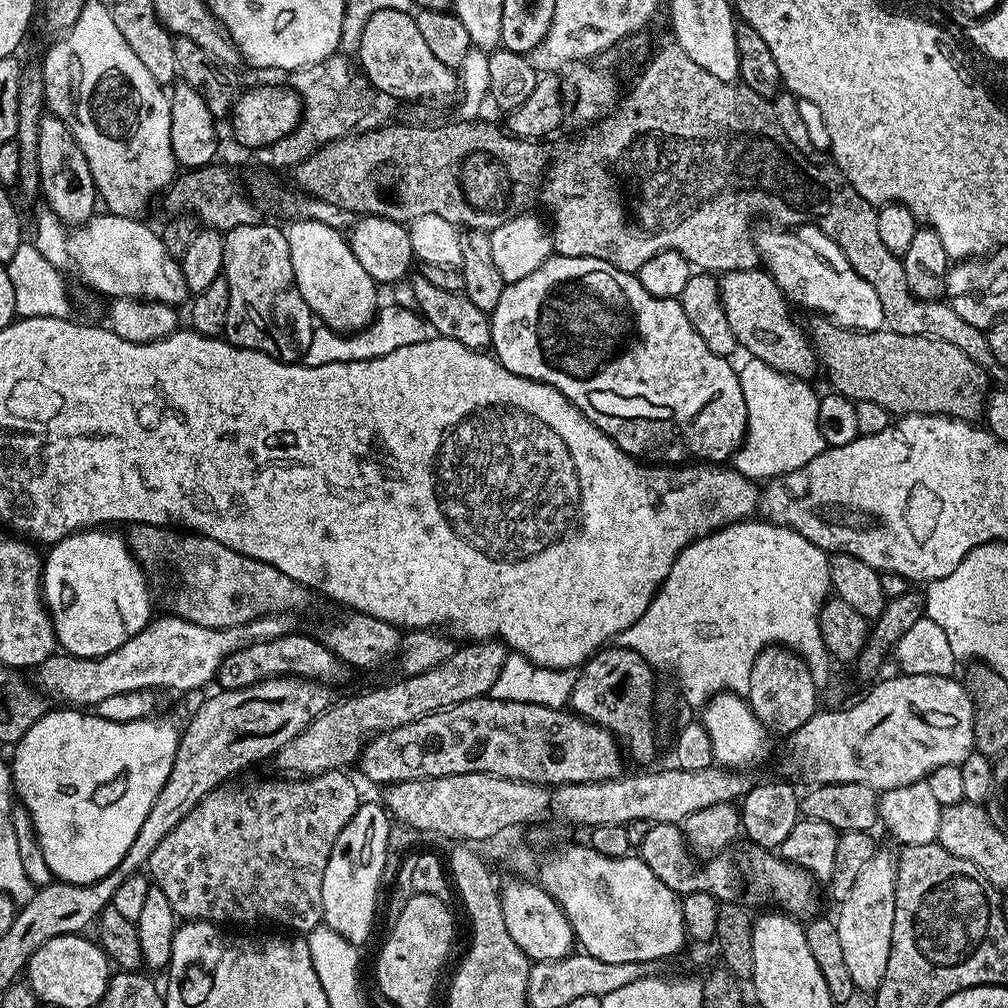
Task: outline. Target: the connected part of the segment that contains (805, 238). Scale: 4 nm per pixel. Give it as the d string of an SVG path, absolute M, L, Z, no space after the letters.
M801 224L791 230L780 226L768 227L772 228L755 233L756 251L763 267L772 275L776 285L783 290L793 305L801 304L802 307L809 308L809 313L827 316L835 324L853 328L856 332L878 332L885 327L882 302L878 294L874 294L874 286L870 286L866 278L857 274L854 266L850 266L846 254L842 254L840 247L829 236L822 234L822 230L812 224Z

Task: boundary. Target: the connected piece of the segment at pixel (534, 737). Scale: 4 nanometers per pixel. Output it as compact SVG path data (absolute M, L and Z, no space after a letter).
M489 694L458 702L458 706L450 706L406 726L398 726L398 730L375 733L364 745L358 768L364 771L366 779L373 780L374 783L380 784L379 786L475 772L531 784L559 786L615 780L625 771L623 759L625 760L622 744L617 737L608 729L601 728L599 724L591 724L589 720L571 710L534 706L534 702L506 702L496 700Z

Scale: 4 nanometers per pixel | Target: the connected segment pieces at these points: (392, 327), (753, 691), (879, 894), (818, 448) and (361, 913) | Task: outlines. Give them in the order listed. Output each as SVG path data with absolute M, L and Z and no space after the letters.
M391 303L377 311L376 319L366 329L352 335L336 332L327 326L315 327L302 362L308 366L326 366L332 362L368 361L370 358L385 357L404 346L424 342L431 339L431 336L431 328L420 313Z
M772 645L759 652L751 667L750 690L746 699L753 714L766 729L774 734L778 732L789 736L818 711L818 692L819 685L814 682L805 660L788 648Z
M878 850L874 858L860 873L854 882L850 894L839 901L840 913L834 916L838 926L838 942L842 946L842 959L846 962L846 970L850 973L850 978L854 978L854 986L857 993L875 994L882 986L882 978L886 978L886 962L890 962L890 946L892 945L892 935L894 934L894 894L896 893L896 879L898 878L897 853L884 852Z
M745 359L744 365L739 365L740 385L746 398L746 414L748 415L748 432L734 457L734 467L737 472L753 482L767 482L778 476L787 476L795 468L806 466L810 458L818 458L826 445L822 438L822 430L818 430L818 406L820 396L811 388L809 381L804 378L787 376L774 366L766 366L766 362Z
M363 801L354 816L342 828L334 848L330 852L330 861L327 862L327 872L322 882L323 923L338 934L342 934L347 941L356 947L363 947L369 938L376 914L376 898L381 889L381 874L387 860L387 844L392 835L392 820L387 809L381 803Z

